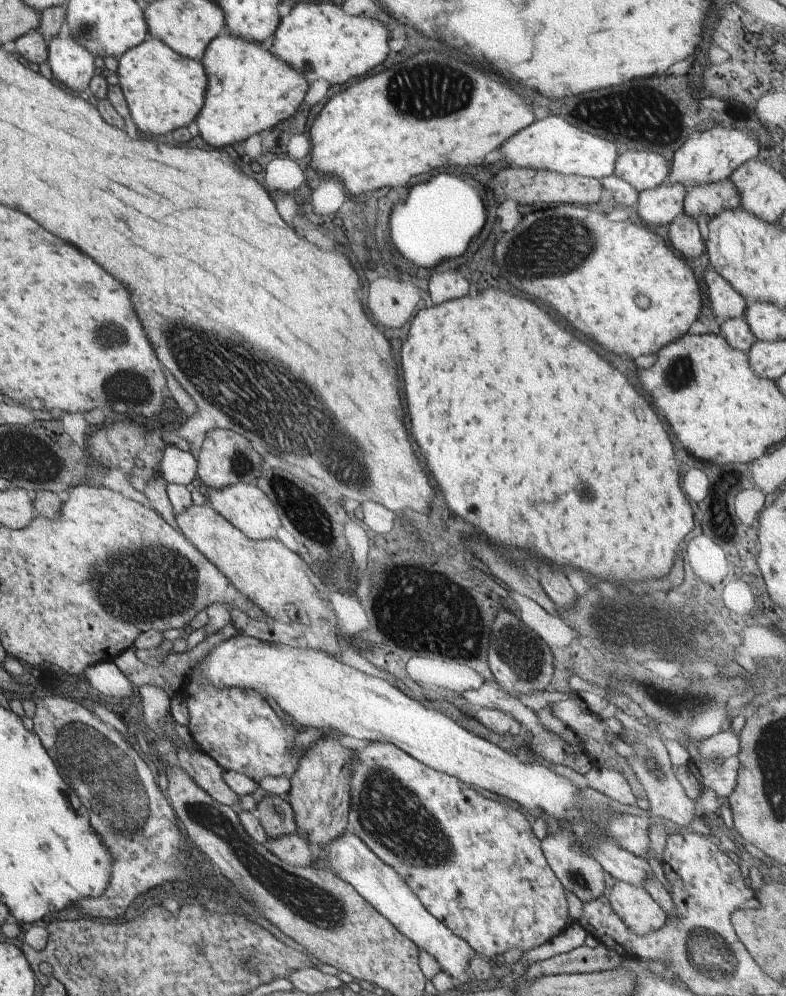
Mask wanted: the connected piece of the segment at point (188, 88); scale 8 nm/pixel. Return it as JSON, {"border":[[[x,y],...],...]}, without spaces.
{"border":[[[152,36],[119,56],[116,73],[134,124],[146,136],[187,127],[202,110],[208,79],[201,61],[180,56]]]}

